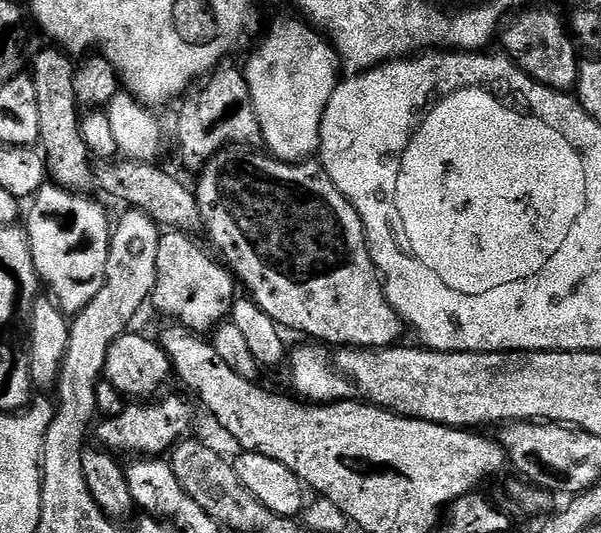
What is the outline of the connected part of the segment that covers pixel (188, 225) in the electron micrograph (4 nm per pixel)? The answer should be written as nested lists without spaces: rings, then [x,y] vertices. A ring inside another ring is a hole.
[[[110,160],[105,163],[103,170],[96,174],[96,182],[106,194],[127,202],[127,207],[140,210],[147,214],[159,227],[169,228],[174,232],[201,231],[204,223],[202,209],[198,203],[197,193],[190,190],[174,174],[161,170],[154,162],[141,162],[137,160]]]

